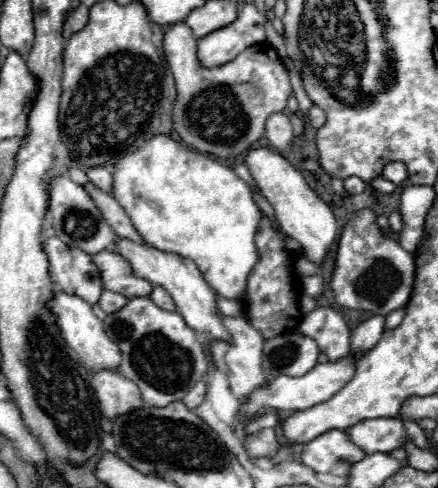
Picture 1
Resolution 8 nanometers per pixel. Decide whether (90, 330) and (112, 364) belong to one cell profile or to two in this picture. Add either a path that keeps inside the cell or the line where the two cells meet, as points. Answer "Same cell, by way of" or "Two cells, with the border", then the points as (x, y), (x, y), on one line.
Same cell, by way of (103, 344)

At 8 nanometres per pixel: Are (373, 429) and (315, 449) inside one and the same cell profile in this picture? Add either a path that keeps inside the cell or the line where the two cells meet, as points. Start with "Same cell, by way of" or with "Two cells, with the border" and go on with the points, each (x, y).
Two cells, with the border (344, 431), (346, 433), (346, 436), (349, 436), (350, 442), (352, 442), (352, 444), (358, 445), (358, 448), (361, 448), (367, 455)

